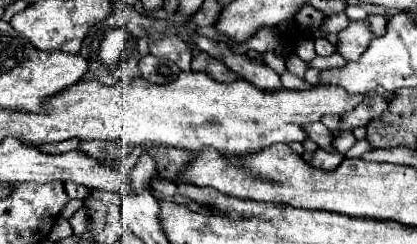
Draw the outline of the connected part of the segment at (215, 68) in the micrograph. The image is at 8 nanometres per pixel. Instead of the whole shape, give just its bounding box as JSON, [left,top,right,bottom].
[191,51,239,83]

